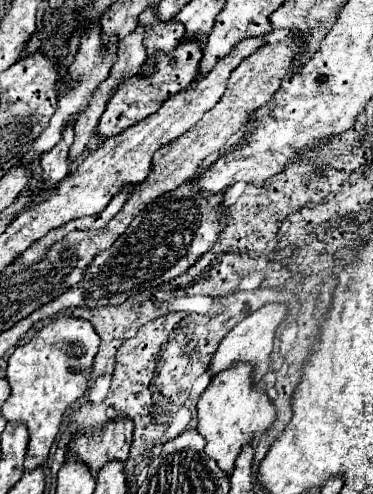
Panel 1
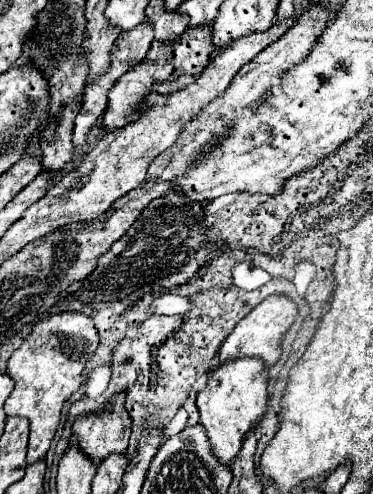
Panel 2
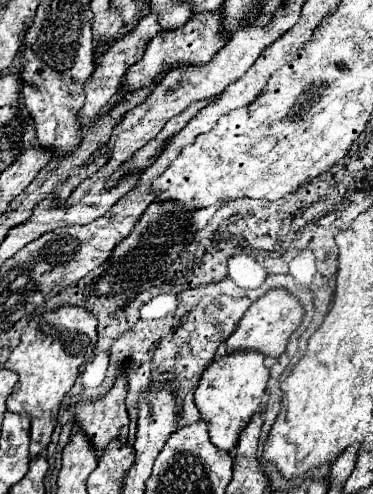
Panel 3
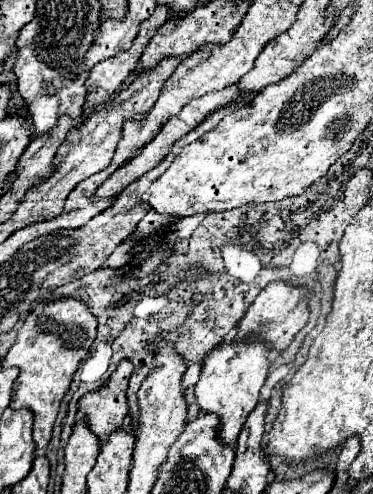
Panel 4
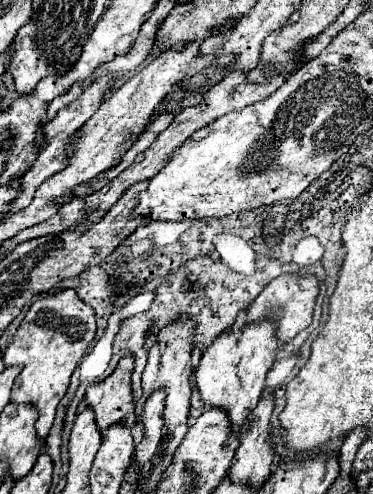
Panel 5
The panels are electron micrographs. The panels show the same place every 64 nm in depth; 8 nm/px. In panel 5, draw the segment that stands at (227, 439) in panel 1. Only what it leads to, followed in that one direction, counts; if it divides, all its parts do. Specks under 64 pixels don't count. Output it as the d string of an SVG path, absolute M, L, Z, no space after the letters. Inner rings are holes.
M272 320L258 324L248 324L240 332L224 332L218 336L202 354L200 366L196 370L196 386L206 408L220 408L228 414L230 428L234 434L240 432L250 410L256 408L260 394L264 390L264 378L276 358L276 338Z

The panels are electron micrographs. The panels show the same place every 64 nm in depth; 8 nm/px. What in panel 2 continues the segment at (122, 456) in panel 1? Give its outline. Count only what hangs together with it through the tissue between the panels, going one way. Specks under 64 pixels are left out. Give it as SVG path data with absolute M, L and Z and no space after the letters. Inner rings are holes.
M112 396L110 404L104 414L78 418L72 426L72 438L90 460L126 454L132 420L128 412L124 412L124 396Z

